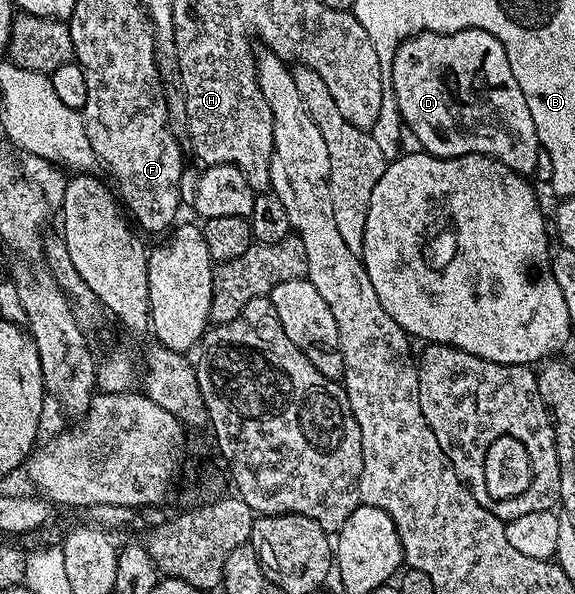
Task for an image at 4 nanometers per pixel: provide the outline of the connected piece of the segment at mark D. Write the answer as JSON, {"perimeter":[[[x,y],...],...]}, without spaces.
{"perimeter":[[[478,28],[458,32],[419,32],[416,36],[407,37],[398,46],[387,76],[402,125],[413,131],[414,138],[421,143],[418,145],[429,155],[490,156],[503,162],[503,166],[512,172],[532,177],[537,168],[541,143],[535,134],[535,121],[531,118],[527,98],[523,98],[519,82],[515,82],[511,62],[507,62],[507,50],[503,50],[503,42],[499,42],[495,34],[487,34],[487,30]]]}

